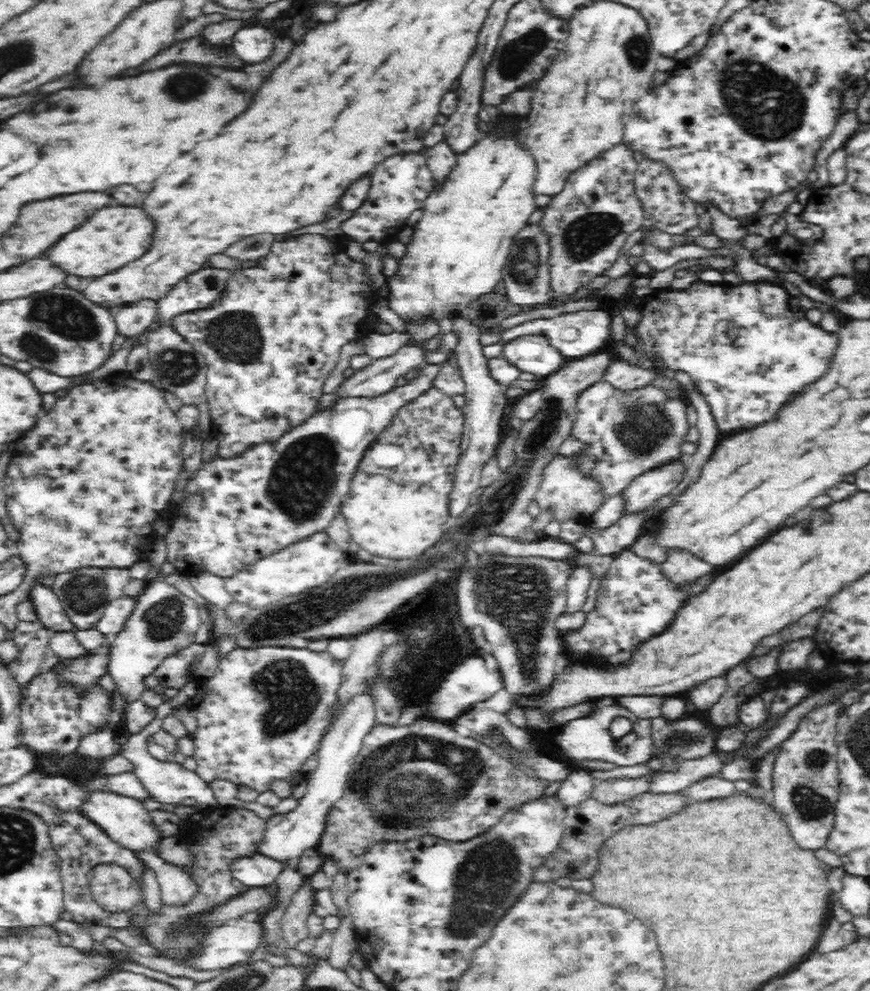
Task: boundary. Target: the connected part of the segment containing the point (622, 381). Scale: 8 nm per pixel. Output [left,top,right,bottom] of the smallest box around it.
[603,358,659,390]

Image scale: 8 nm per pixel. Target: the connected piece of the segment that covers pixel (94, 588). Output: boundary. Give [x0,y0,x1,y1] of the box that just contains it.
[51,567,112,631]

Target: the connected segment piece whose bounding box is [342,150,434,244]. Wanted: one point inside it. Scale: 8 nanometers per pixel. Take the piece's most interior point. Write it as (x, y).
(401, 184)

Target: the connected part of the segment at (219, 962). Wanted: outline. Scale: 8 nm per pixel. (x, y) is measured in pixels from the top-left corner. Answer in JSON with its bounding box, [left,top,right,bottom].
[189,918,264,971]

